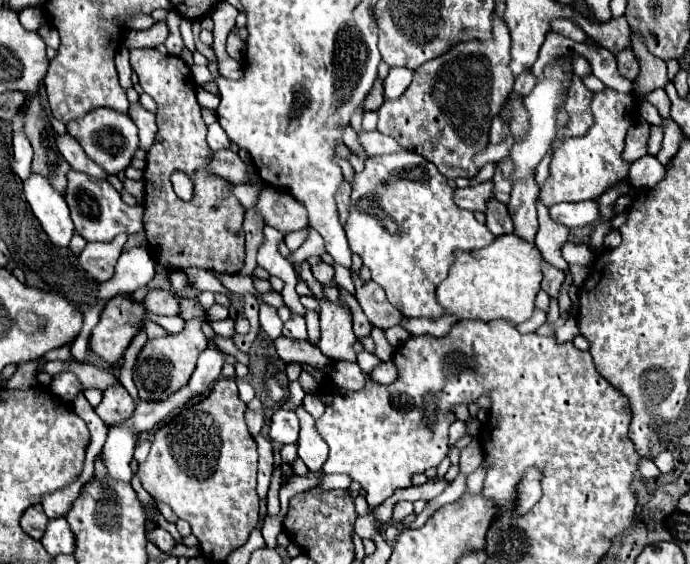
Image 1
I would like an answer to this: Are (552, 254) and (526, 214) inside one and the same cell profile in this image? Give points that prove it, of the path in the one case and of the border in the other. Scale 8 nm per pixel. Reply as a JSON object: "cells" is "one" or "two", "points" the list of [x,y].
{"cells":"two","points":[[534,245],[536,234],[539,230],[539,220],[536,208],[537,199],[539,197]]}

